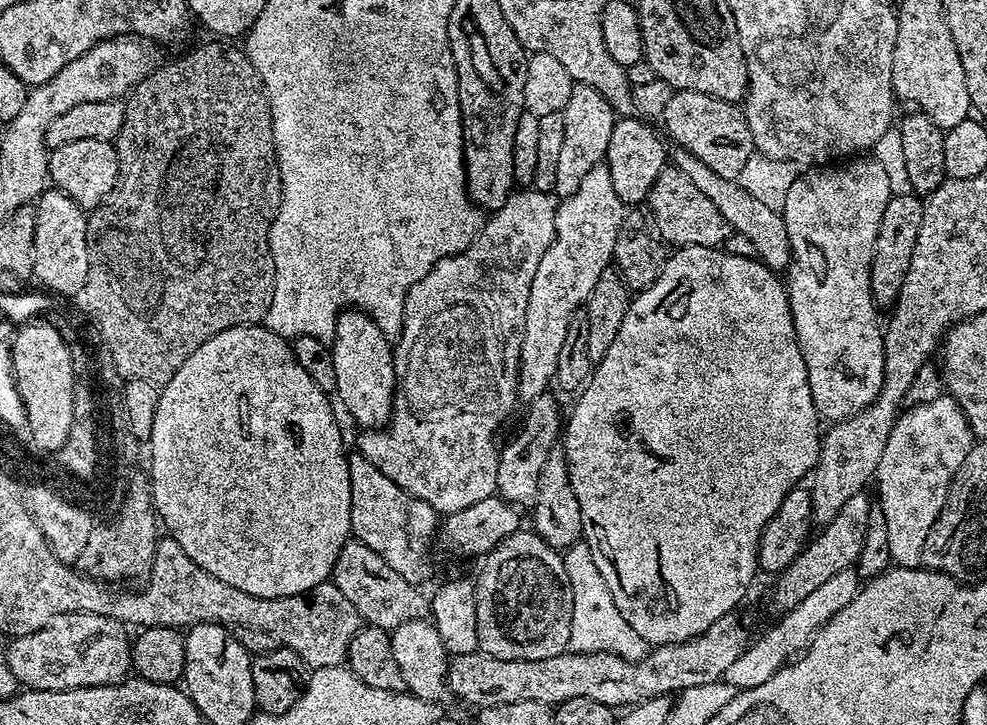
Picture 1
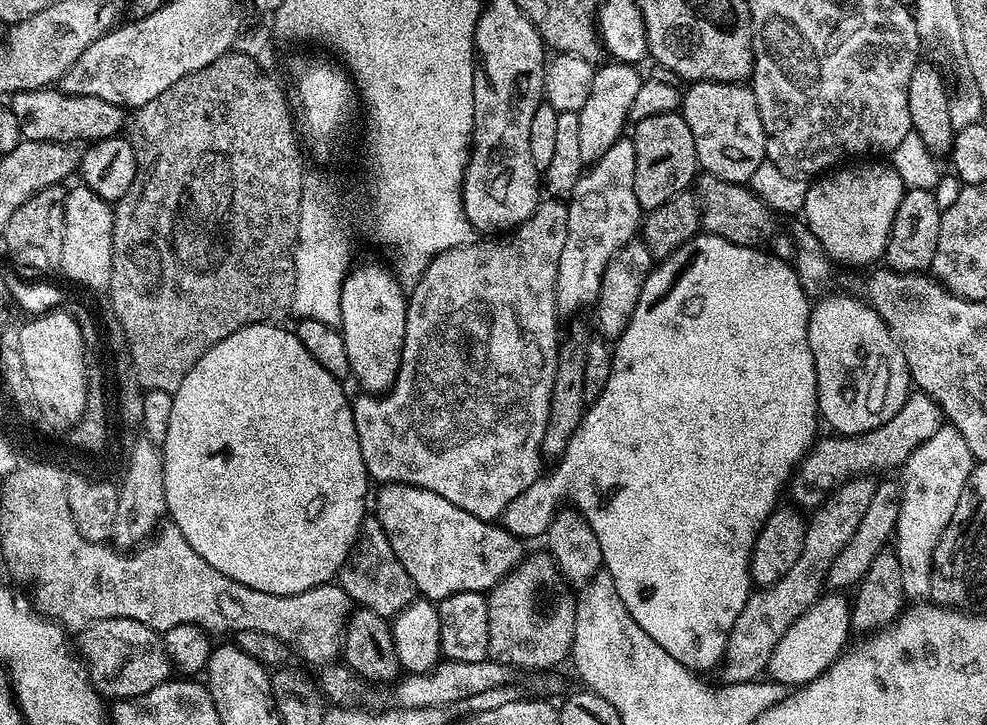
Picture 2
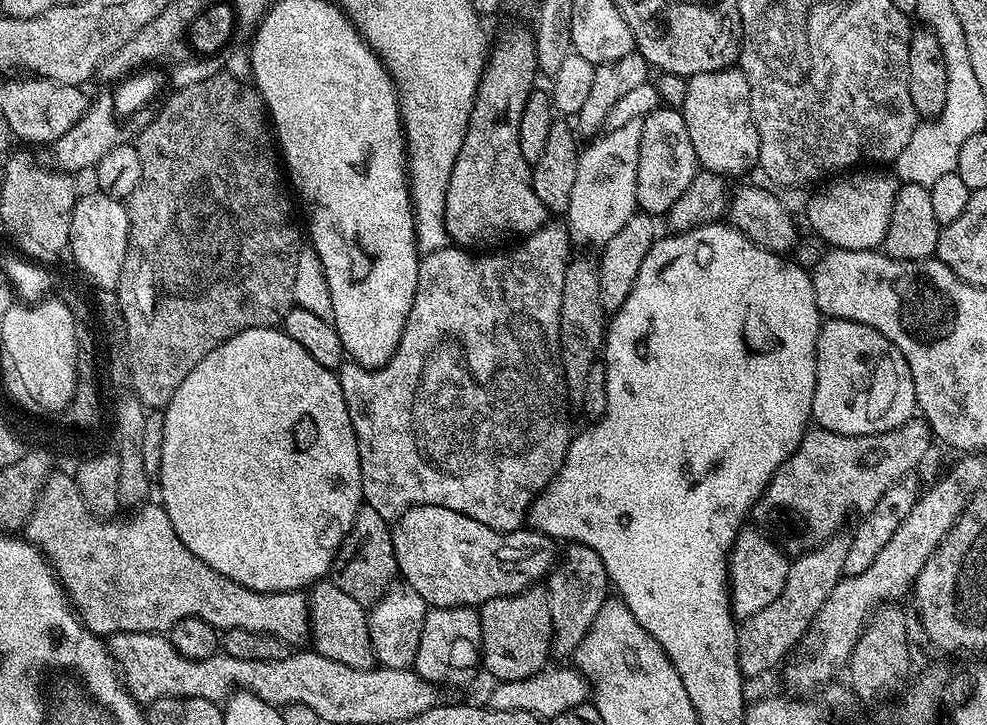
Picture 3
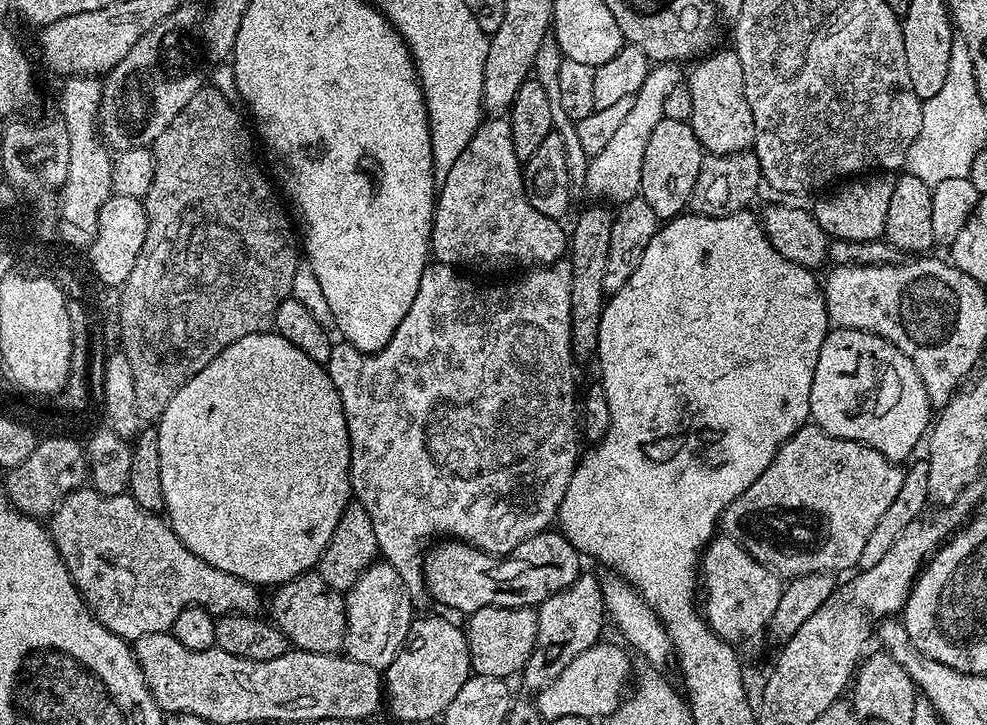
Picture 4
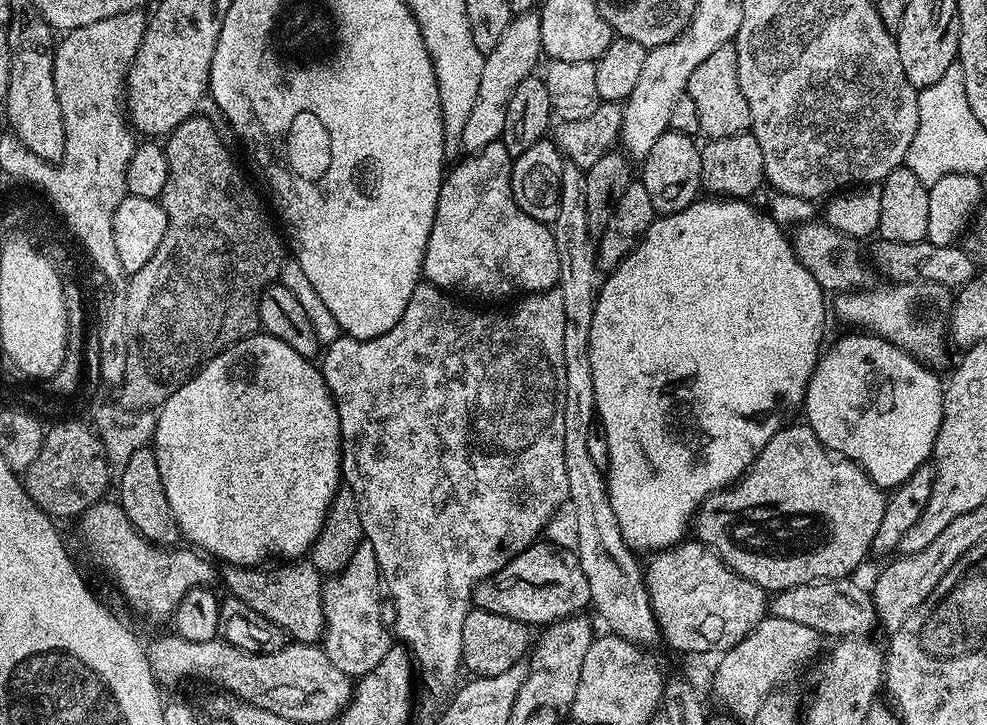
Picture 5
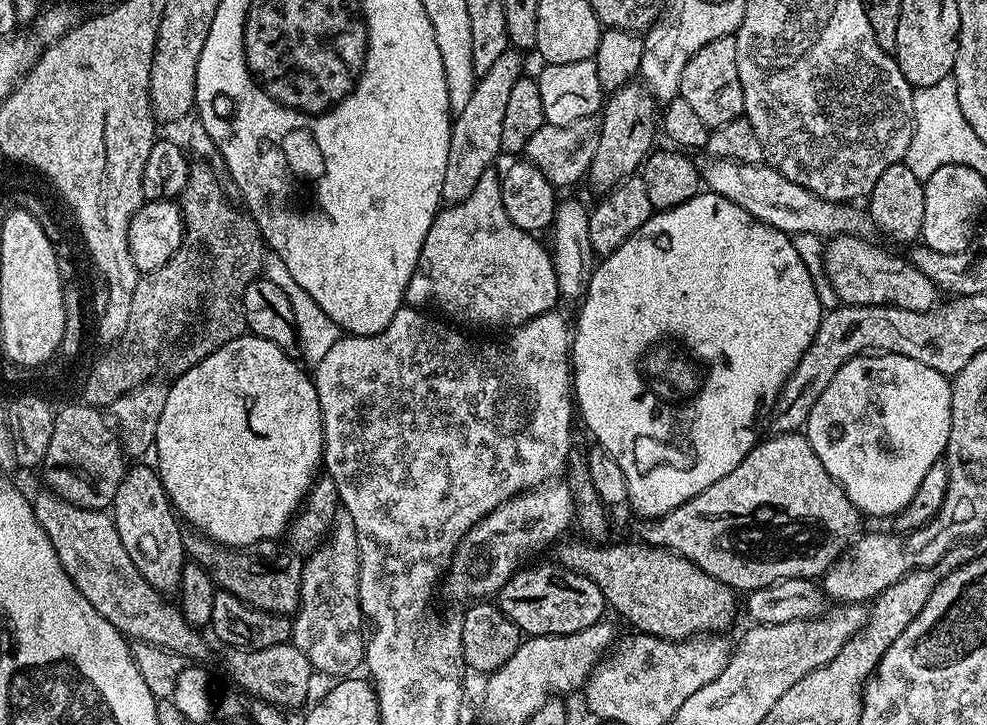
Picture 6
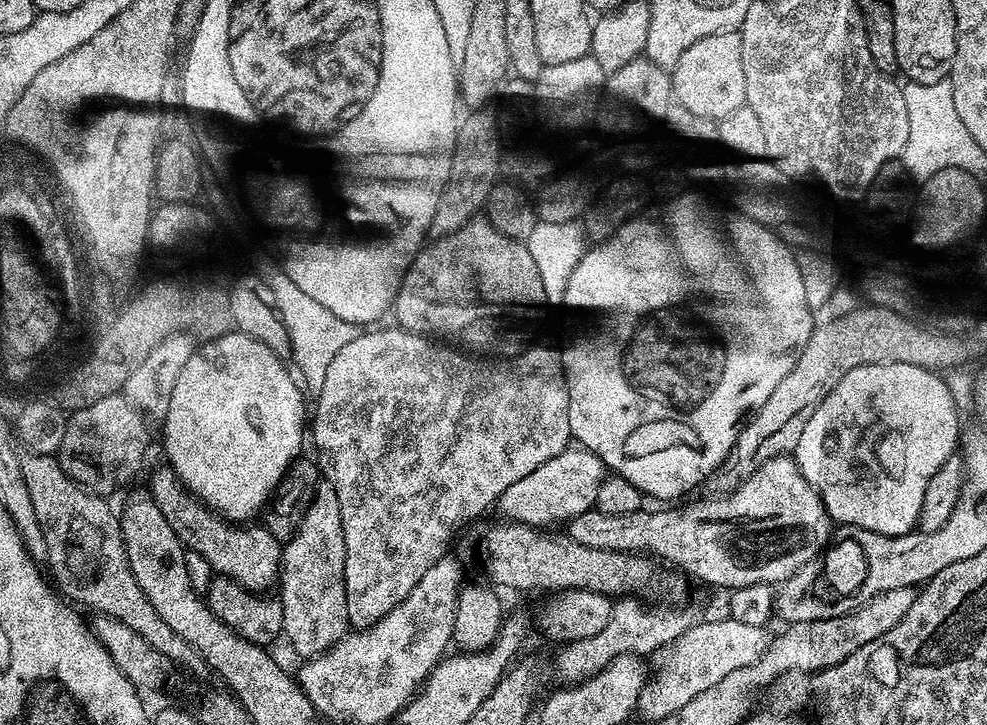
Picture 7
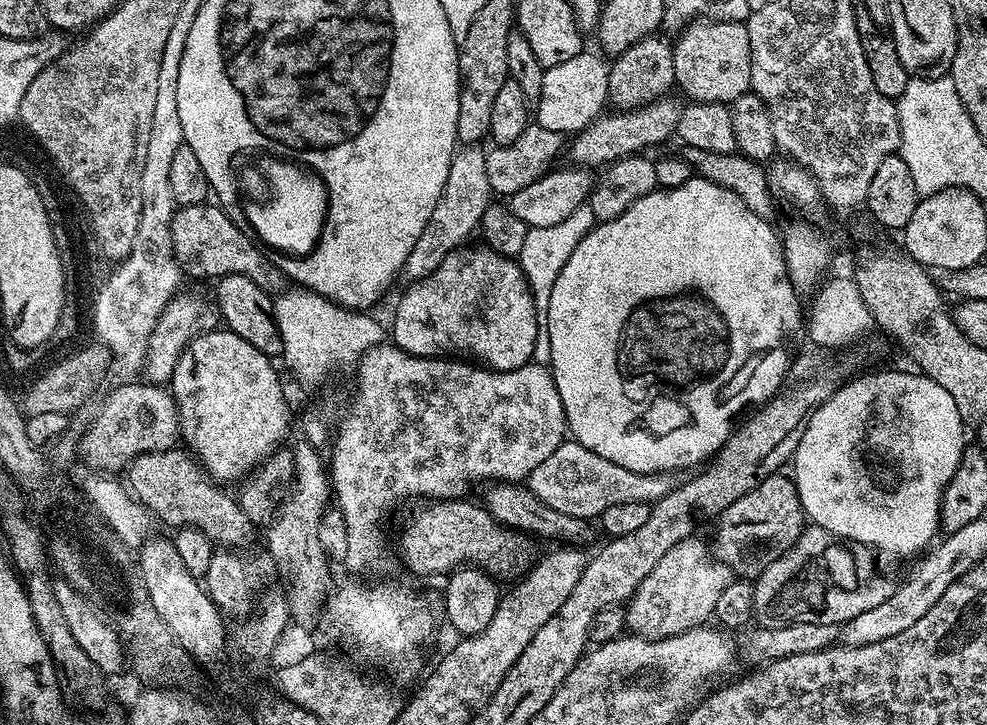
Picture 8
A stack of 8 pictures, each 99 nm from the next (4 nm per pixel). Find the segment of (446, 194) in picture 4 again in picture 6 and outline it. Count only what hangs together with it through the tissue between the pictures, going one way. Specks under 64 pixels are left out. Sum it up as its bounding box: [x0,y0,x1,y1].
[405,170,562,328]

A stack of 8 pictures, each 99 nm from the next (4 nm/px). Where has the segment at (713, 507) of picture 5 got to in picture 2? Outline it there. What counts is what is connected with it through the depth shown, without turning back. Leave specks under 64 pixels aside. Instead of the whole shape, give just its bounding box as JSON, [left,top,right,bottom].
[790,390,944,510]

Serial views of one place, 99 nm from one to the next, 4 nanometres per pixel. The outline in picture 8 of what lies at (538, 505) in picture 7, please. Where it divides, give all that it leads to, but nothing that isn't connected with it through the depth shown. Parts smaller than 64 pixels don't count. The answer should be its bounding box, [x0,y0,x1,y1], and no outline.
[526,442,678,521]

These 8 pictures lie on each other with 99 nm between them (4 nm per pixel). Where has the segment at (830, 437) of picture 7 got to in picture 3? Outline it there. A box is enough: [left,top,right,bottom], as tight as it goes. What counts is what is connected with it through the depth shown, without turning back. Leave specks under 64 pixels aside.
[812,318,917,436]

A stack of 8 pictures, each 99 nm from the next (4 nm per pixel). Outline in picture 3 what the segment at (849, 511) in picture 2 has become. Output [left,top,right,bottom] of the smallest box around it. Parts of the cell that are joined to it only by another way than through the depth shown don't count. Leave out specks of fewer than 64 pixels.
[736,534,849,678]

